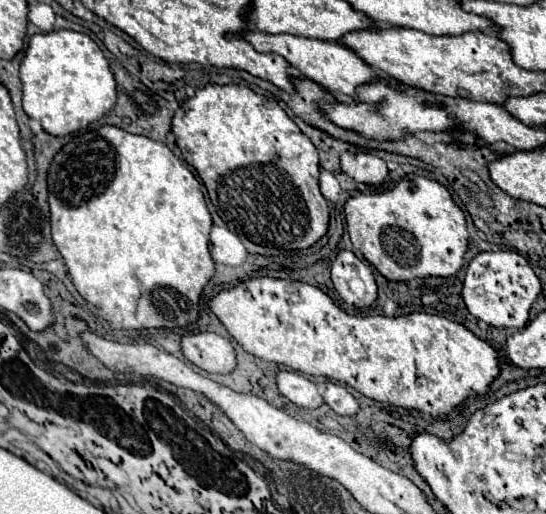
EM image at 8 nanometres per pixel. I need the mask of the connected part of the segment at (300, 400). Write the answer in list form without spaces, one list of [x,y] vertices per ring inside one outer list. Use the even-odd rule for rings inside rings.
[[[281,370],[277,376],[277,386],[285,398],[301,408],[319,408],[323,404],[323,396],[317,386],[299,372]]]

